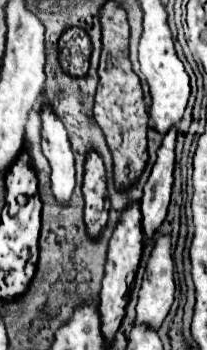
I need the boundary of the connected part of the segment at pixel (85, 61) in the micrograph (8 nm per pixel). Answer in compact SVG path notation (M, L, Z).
M67 27L63 31L63 45L59 49L59 61L63 71L73 77L83 77L89 69L89 57L91 57L89 35L77 31L77 27Z

